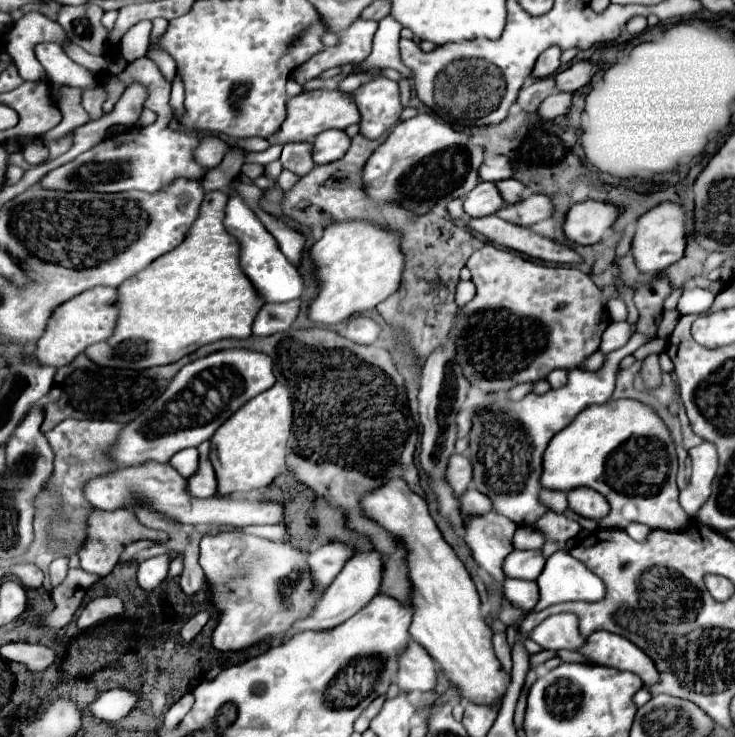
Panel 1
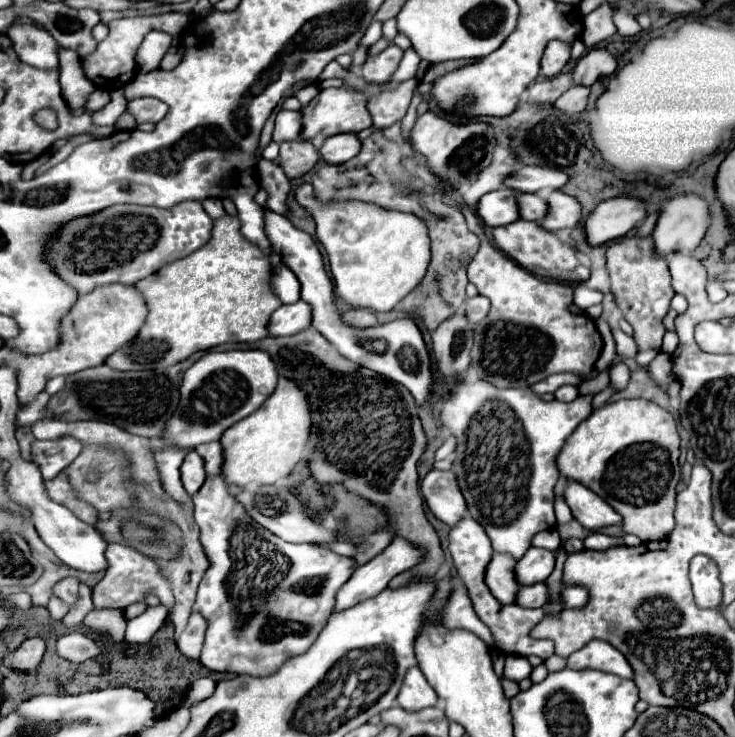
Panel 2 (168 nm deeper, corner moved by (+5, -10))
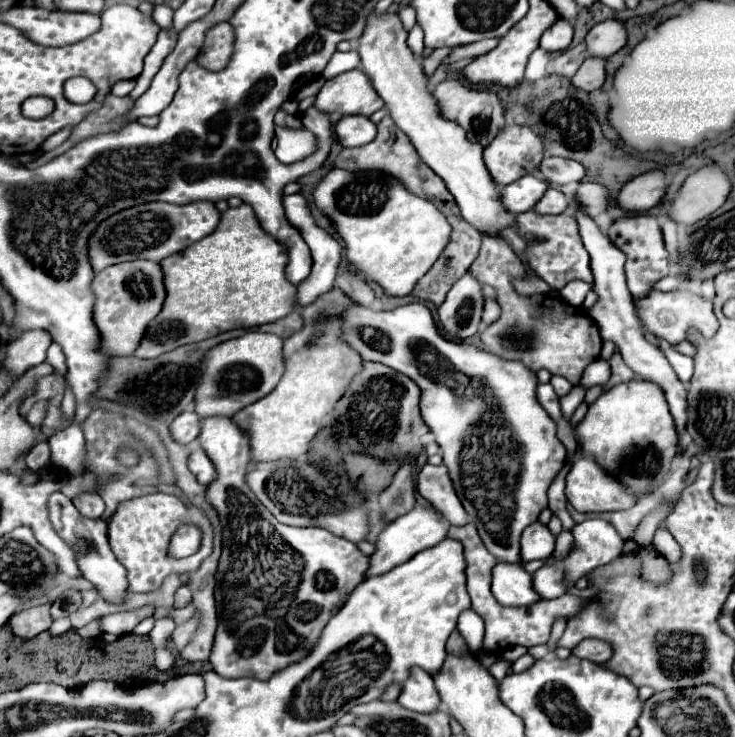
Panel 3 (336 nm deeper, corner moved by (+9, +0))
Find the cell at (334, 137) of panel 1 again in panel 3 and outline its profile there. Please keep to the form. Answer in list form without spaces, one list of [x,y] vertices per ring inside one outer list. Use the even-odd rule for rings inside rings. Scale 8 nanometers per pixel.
[[[351,115],[343,117],[335,127],[337,139],[343,147],[359,147],[375,139],[377,125],[363,115]]]

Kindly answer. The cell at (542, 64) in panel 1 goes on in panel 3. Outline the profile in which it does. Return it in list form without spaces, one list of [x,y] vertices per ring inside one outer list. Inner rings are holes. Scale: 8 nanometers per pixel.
[[[559,17],[541,37],[541,47],[547,49],[547,51],[561,51],[561,49],[567,49],[571,45],[571,39],[573,39],[573,25]]]

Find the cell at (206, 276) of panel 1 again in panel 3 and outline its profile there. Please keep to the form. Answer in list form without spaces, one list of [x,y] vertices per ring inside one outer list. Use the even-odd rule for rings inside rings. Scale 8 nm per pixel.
[[[243,203],[237,209],[229,207],[221,215],[221,221],[211,235],[193,243],[183,253],[171,255],[165,261],[161,261],[161,267],[165,269],[165,287],[167,287],[165,305],[161,313],[151,321],[153,329],[145,333],[139,349],[135,351],[135,357],[141,359],[159,357],[181,345],[203,341],[229,329],[249,329],[287,317],[297,307],[295,303],[297,287],[289,283],[285,277],[287,261],[289,257],[285,245],[277,243],[269,233],[261,229],[251,205]]]

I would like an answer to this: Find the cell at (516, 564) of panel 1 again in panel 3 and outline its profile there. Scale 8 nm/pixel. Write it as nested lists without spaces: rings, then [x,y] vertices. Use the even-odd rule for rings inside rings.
[[[541,521],[531,523],[521,535],[521,559],[547,559],[555,551],[555,535]]]

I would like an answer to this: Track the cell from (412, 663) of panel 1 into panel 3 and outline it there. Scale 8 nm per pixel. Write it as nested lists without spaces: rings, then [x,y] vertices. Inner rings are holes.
[[[413,669],[411,677],[403,683],[401,699],[397,699],[405,709],[415,713],[433,713],[439,709],[439,693],[435,689],[433,677],[423,669]]]

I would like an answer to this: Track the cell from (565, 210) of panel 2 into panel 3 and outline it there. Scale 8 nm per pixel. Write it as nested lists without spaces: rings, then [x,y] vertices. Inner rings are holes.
[[[579,183],[579,185],[575,185],[575,195],[587,207],[587,213],[591,217],[597,217],[599,213],[605,213],[607,207],[609,207],[609,191],[607,191],[605,185]]]

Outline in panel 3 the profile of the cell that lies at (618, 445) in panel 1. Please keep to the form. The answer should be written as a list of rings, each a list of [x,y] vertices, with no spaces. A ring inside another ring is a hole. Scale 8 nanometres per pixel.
[[[631,379],[605,391],[575,427],[575,435],[581,453],[593,455],[601,467],[625,483],[633,493],[659,485],[677,453],[677,431],[665,393],[659,385],[645,379]],[[639,451],[651,455],[635,455]]]

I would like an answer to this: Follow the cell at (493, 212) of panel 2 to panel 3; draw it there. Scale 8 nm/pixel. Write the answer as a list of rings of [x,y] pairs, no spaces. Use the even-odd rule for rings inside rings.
[[[533,175],[521,177],[521,181],[501,187],[501,201],[509,213],[525,213],[537,205],[537,201],[545,195],[547,189],[549,183],[543,179],[537,179]]]

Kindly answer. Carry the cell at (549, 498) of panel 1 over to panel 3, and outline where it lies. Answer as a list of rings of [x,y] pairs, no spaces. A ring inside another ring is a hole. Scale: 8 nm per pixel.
[[[577,385],[571,389],[571,393],[567,393],[565,397],[559,397],[559,403],[561,403],[561,411],[567,419],[571,419],[573,411],[583,403],[583,397],[585,397],[585,391]]]

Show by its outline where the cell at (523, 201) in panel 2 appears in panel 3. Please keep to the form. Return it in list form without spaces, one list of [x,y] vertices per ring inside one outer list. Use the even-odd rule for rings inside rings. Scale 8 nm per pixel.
[[[549,189],[549,193],[545,193],[545,199],[541,199],[535,207],[537,213],[549,213],[549,215],[559,215],[565,213],[567,209],[569,209],[569,199],[559,189]]]

